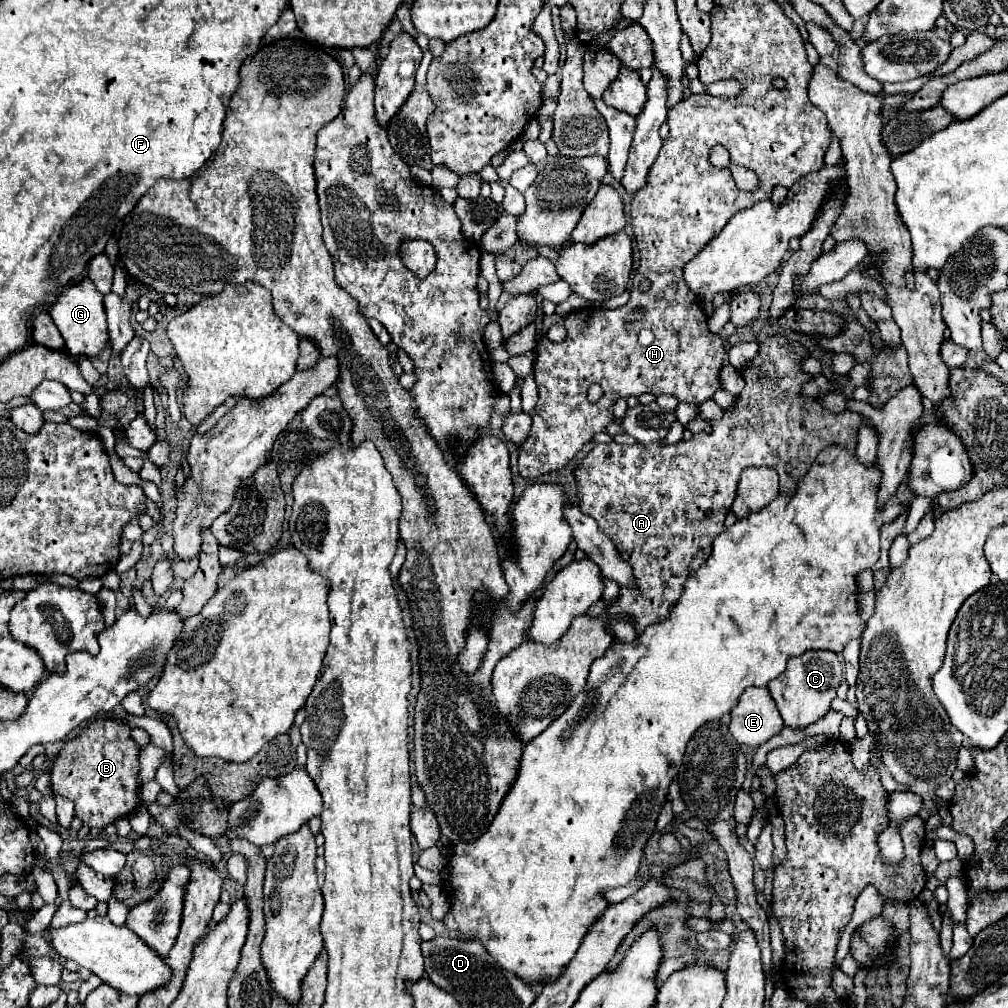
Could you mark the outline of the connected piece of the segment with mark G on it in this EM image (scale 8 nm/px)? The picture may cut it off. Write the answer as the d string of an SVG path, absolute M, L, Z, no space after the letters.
M86 277L80 283L68 287L54 307L50 309L50 315L60 329L66 349L72 355L86 355L86 357L96 357L102 349L110 345L110 335L108 335L108 323L106 323L106 309L104 309L104 295L94 287L94 283Z

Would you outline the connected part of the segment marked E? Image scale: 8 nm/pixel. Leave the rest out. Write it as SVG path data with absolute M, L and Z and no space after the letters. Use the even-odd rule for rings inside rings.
M748 687L732 709L730 733L740 745L760 747L784 729L768 687Z

